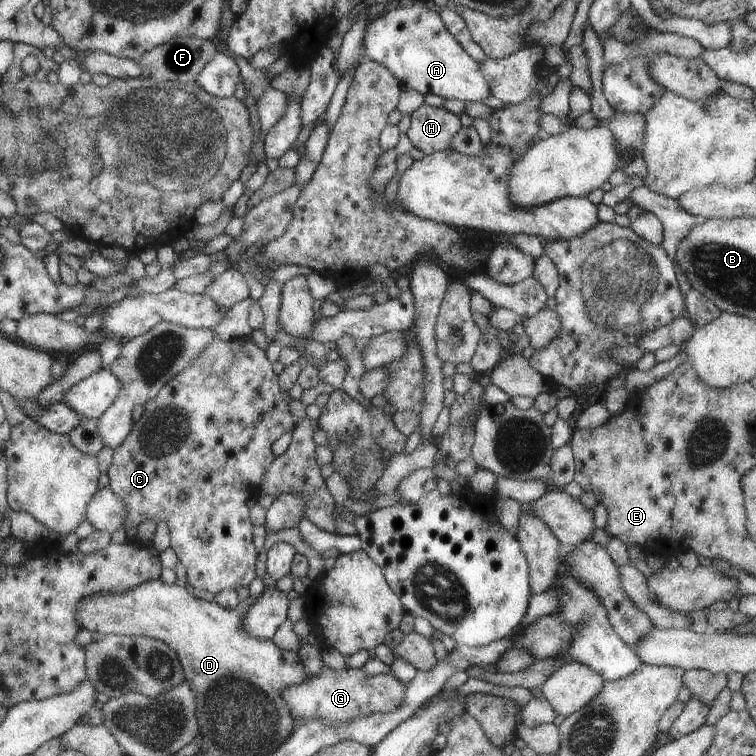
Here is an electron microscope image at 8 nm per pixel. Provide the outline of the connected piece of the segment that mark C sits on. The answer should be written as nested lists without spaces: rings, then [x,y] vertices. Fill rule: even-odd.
[[[251,335],[231,338],[229,340],[222,340],[222,338],[217,337],[212,342],[212,345],[209,345],[192,362],[191,366],[188,366],[185,370],[180,370],[180,373],[176,374],[176,377],[173,377],[160,390],[160,393],[156,394],[156,397],[153,397],[151,401],[140,409],[141,416],[138,420],[135,420],[131,435],[122,446],[114,450],[113,460],[107,473],[110,477],[109,488],[114,492],[118,500],[124,502],[126,508],[128,508],[124,512],[126,518],[124,518],[123,528],[125,530],[131,529],[139,526],[142,522],[146,522],[146,520],[154,520],[156,524],[160,522],[168,524],[172,548],[178,556],[179,562],[184,565],[188,573],[187,585],[189,587],[205,590],[216,595],[217,592],[222,592],[222,590],[238,591],[238,588],[248,587],[248,584],[256,578],[254,570],[256,570],[256,554],[258,552],[256,552],[256,546],[252,542],[254,534],[252,534],[248,500],[254,494],[259,494],[260,483],[267,474],[267,470],[271,467],[272,462],[274,462],[274,454],[270,450],[272,442],[276,442],[284,432],[293,433],[294,424],[297,424],[294,416],[290,414],[288,402],[284,402],[285,397],[282,396],[282,388],[278,384],[278,376],[272,370],[272,364],[268,360],[267,352],[256,345]]]

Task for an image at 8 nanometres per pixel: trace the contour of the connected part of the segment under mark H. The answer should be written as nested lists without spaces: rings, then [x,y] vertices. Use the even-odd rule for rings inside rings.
[[[426,104],[419,106],[411,112],[411,126],[407,131],[407,136],[412,145],[421,150],[425,155],[436,153],[437,151],[448,150],[454,152],[450,147],[452,137],[462,128],[461,118],[447,111],[444,107],[431,107]]]

